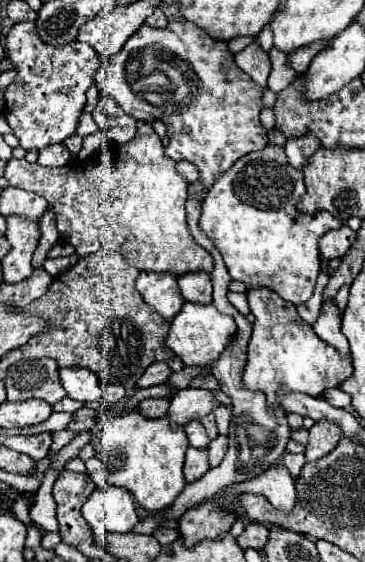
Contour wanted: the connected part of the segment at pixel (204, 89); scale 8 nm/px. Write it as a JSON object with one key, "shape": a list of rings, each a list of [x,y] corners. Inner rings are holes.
{"shape":[[[170,21],[164,29],[142,25],[126,41],[118,55],[100,61],[94,83],[102,95],[114,97],[116,103],[134,119],[162,121],[168,127],[170,139],[164,153],[176,162],[186,160],[194,163],[208,187],[240,157],[260,151],[268,143],[266,129],[258,119],[262,111],[262,89],[254,87],[254,81],[234,63],[234,55],[230,53],[226,41],[216,41],[202,27],[190,21]]]}

